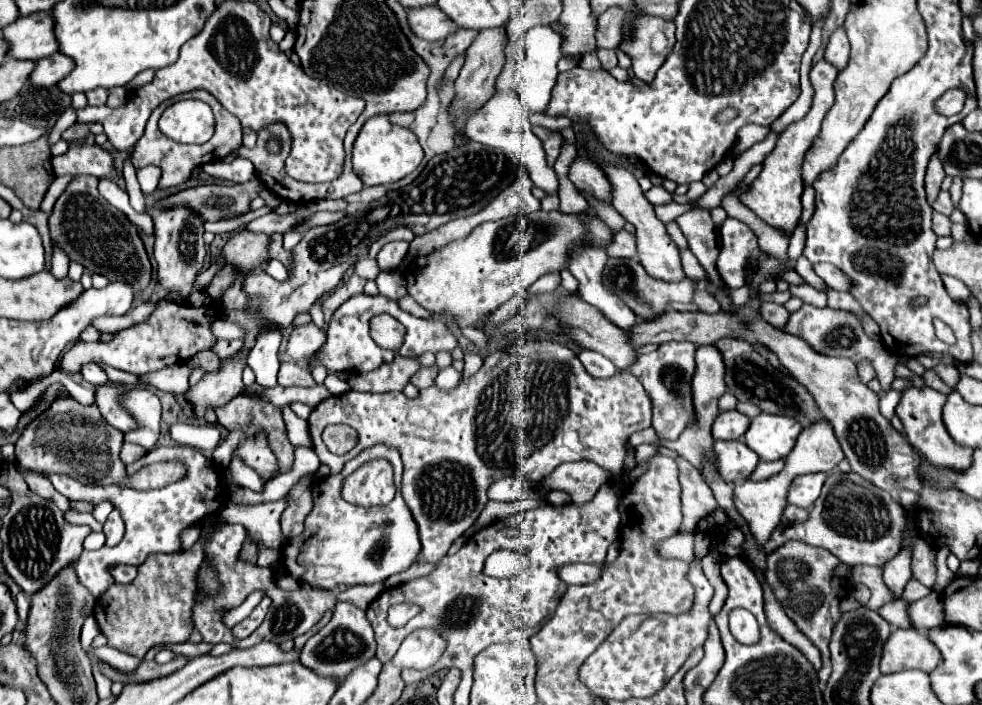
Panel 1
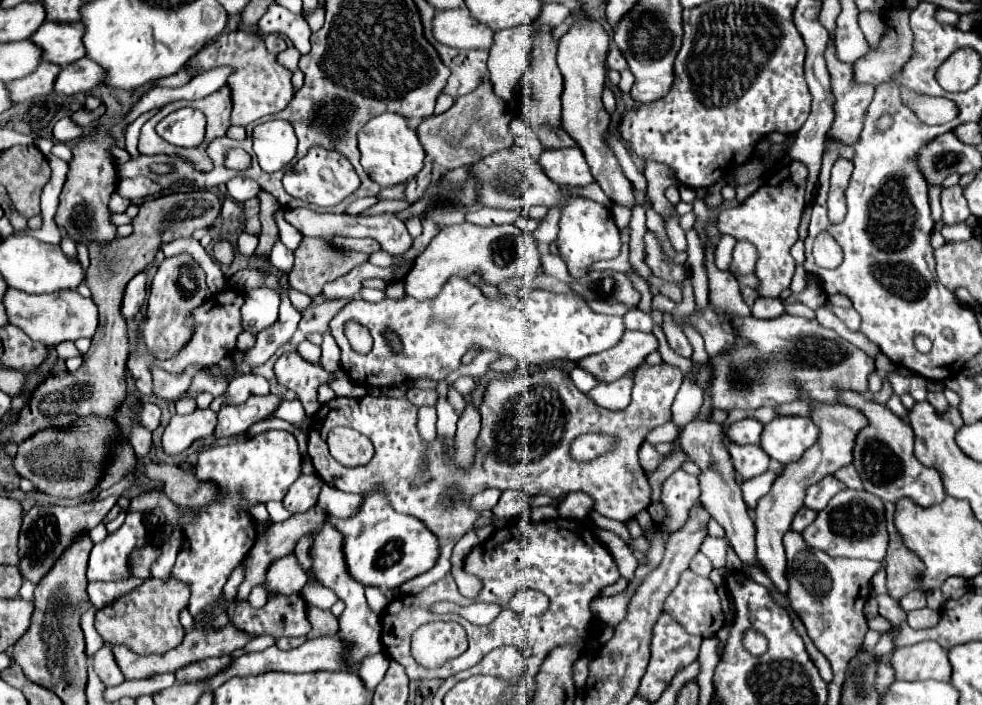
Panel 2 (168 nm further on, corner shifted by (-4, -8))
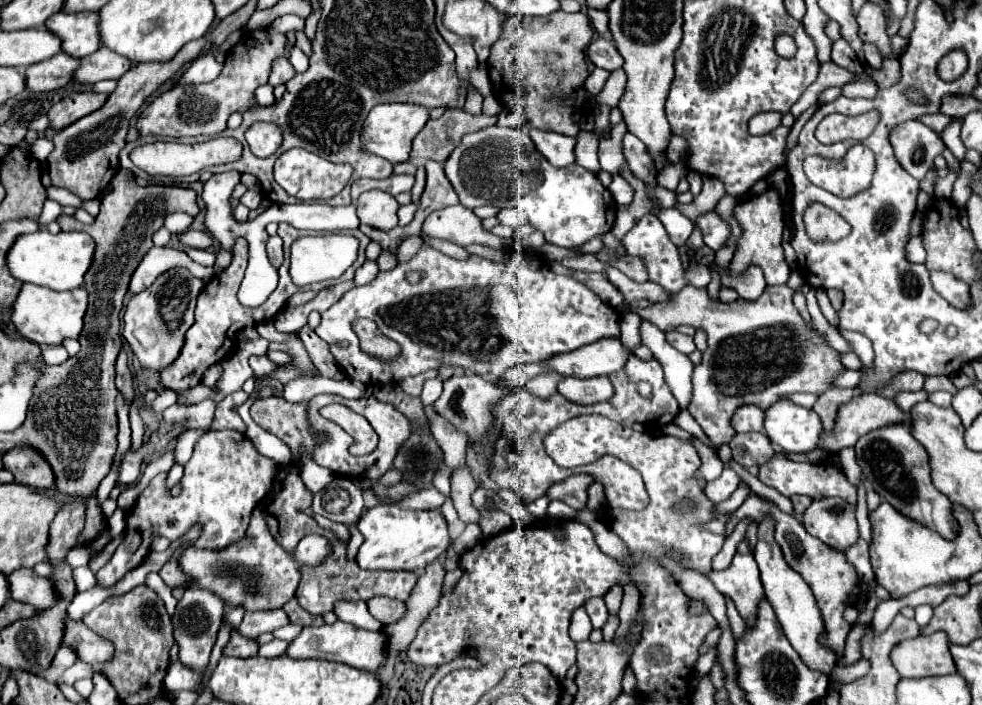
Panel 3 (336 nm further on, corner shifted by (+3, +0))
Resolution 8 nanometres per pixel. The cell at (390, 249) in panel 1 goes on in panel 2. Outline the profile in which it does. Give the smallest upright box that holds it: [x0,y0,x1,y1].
[286,209,412,257]

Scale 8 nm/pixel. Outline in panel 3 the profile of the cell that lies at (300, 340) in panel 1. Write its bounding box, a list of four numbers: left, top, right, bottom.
[249,355,281,377]

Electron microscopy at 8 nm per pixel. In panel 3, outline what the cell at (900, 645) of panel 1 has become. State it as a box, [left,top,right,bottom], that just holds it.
[891,631,955,677]

